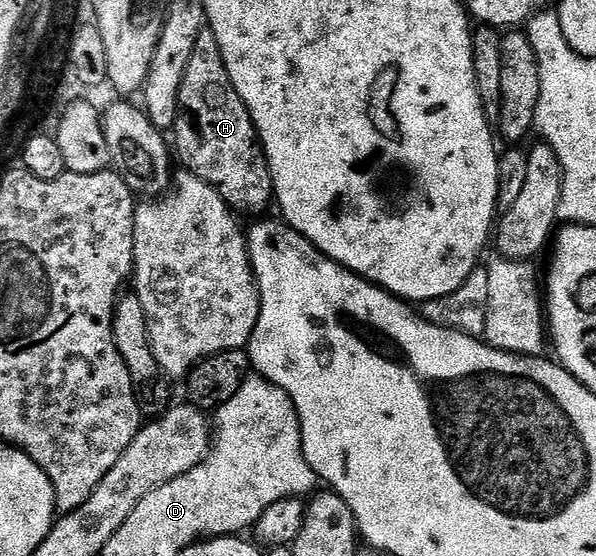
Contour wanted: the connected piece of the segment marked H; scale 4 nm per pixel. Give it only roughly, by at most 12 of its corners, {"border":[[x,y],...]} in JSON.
{"border":[[203,29],[178,90],[185,166],[235,212],[271,206],[265,154]]}

